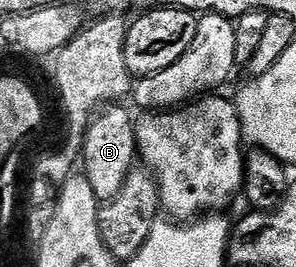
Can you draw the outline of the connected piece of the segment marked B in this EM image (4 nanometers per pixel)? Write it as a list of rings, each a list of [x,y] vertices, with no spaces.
[[[110,104],[91,117],[90,127],[86,130],[80,151],[80,163],[88,184],[96,192],[99,203],[111,202],[124,188],[130,171],[135,169],[138,158],[138,127],[135,115],[125,110],[125,105]]]

